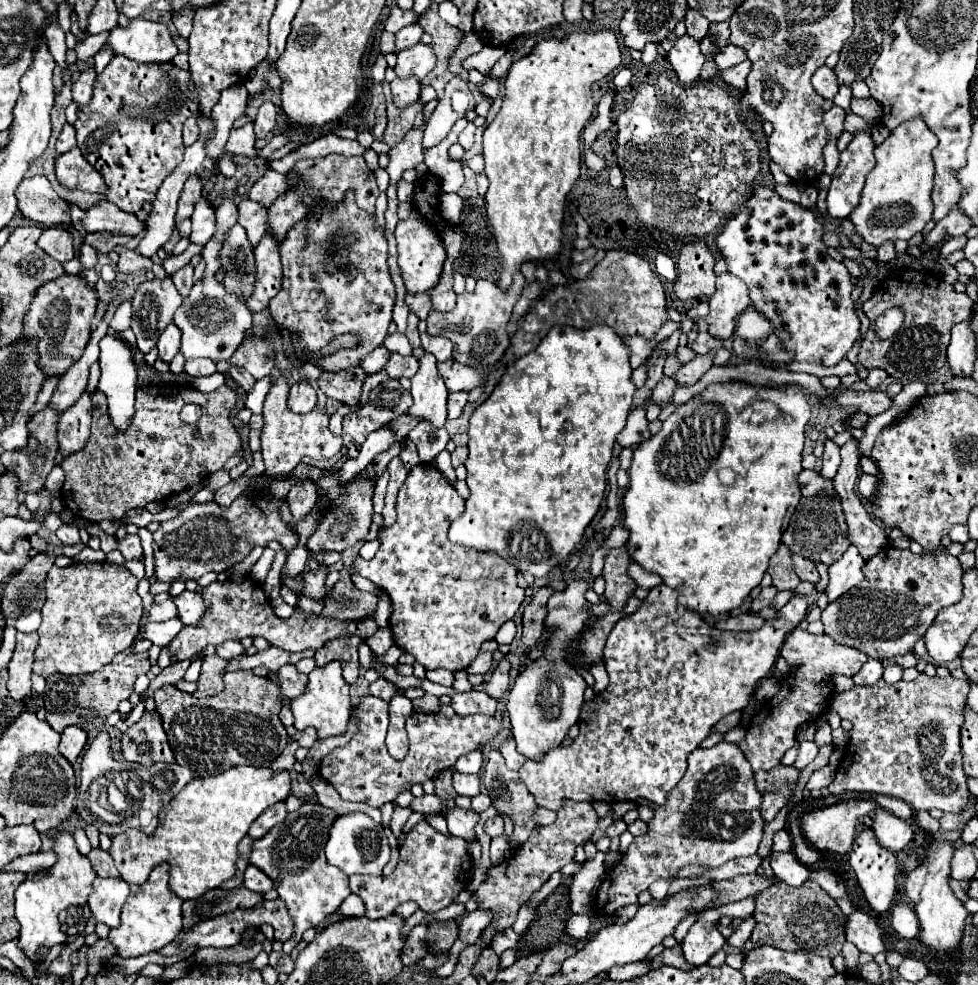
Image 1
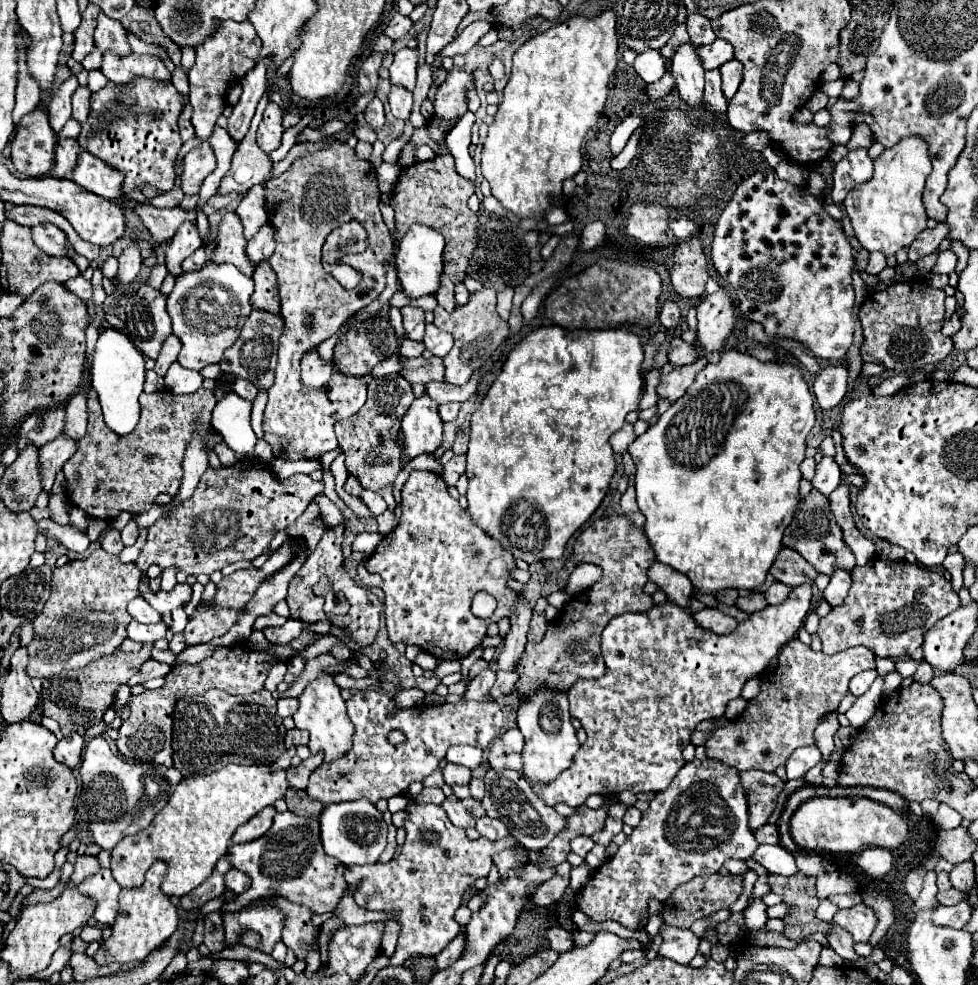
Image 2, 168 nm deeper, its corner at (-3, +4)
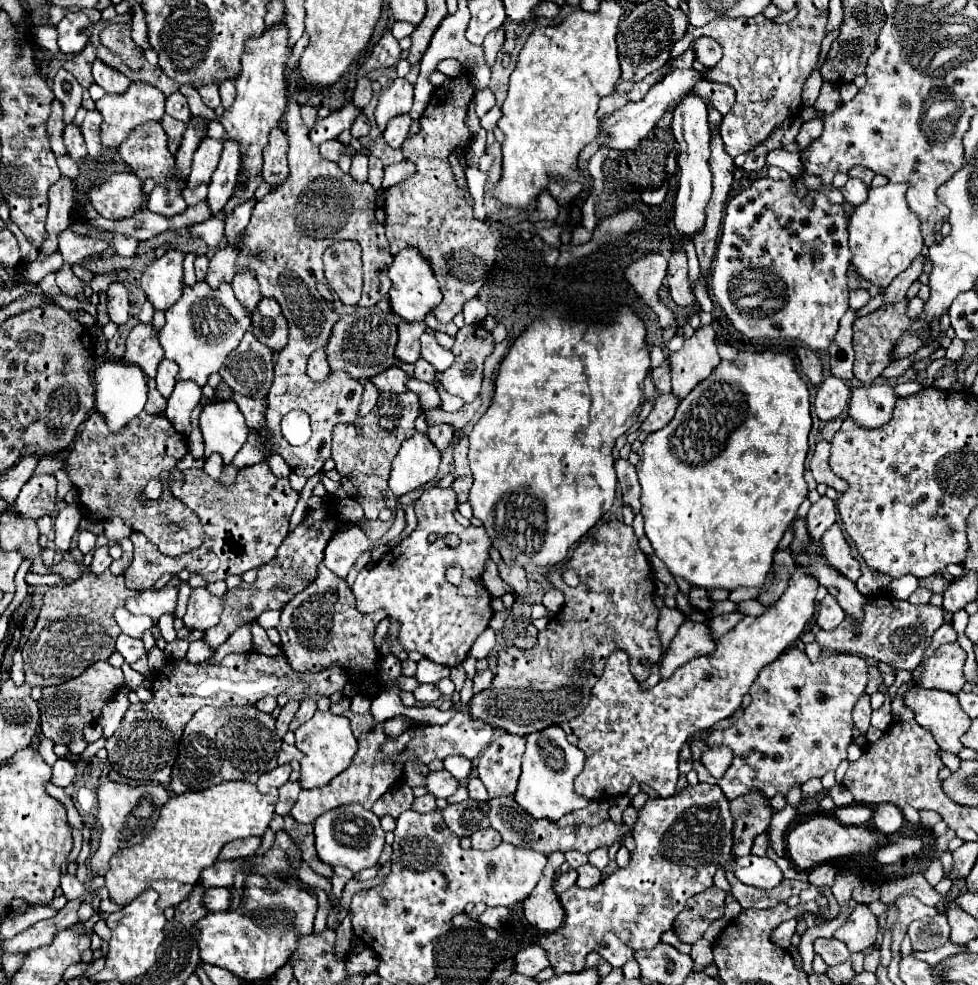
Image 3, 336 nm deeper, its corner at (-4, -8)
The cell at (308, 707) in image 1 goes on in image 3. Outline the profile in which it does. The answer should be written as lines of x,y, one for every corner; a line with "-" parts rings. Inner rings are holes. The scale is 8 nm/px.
330,709
316,711
314,717
306,723
302,723
294,733
296,733
296,747
304,753
304,759
300,761
300,765
302,765
300,783
304,789
328,785
336,775
340,775
344,769
348,769
348,765
352,763
352,757
356,755
356,749
358,749
358,743
350,729
348,717
334,715

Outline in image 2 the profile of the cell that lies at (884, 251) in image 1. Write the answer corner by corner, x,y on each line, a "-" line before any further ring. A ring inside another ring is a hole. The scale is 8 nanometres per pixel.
871,253
869,265
867,265
865,273
869,273
869,275
879,275
883,269
885,269
885,257
883,257
881,253

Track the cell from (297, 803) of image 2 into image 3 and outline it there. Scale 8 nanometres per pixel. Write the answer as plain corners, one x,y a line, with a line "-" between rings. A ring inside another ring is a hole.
284,815
284,829
288,831
288,835
298,843
298,847
302,849
304,861
320,875
324,877
332,877
334,869
330,865
324,865
324,861
318,859
316,849
314,849
314,833
312,833
312,823
302,825
298,823
292,815

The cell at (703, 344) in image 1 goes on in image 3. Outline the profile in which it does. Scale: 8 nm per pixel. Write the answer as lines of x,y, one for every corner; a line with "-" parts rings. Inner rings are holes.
668,359
660,367
656,367
652,371
652,379
654,379
654,385
660,389
660,393
670,393
672,391
672,385
670,385
670,361

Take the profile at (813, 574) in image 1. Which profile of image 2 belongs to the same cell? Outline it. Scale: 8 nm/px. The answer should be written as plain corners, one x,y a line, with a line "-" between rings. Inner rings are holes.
783,547
771,567
771,575
775,577
775,581
783,585
797,587
801,583
813,583
813,579
817,577
817,571
799,553
795,553
789,547

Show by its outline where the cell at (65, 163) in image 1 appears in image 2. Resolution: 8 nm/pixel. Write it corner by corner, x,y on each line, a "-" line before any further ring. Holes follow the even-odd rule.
81,153
79,163
73,169
73,181
83,189
103,197
103,199
119,199
123,195
123,179
125,175
99,157
91,153

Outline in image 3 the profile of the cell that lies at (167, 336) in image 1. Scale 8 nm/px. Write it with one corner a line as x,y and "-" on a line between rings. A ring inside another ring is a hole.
164,359
164,361
158,365
156,385
158,385
158,391
160,391
164,397
170,397
170,393
172,393
172,389
174,389
174,383
176,383
176,375
178,375
178,365
176,365
174,361

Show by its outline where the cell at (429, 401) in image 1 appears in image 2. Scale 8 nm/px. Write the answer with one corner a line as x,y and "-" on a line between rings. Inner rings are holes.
427,393
415,399
401,421
401,433
403,455
407,461
423,453
435,453
443,443
443,421
437,413
437,401

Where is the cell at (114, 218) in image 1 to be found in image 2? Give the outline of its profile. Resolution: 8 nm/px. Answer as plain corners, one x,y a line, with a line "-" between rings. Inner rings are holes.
143,203
143,205
135,205
133,211
139,215
139,219
151,231
151,235
157,243
169,241
177,233
177,229
183,221
191,221
191,223
197,221
195,211
183,211
181,207
159,209
149,203

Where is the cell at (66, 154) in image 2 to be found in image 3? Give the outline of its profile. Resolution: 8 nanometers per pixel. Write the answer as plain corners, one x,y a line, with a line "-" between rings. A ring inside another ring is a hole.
60,177
48,189
48,199
50,199
50,209
46,219
48,239
44,241
44,247
40,249
42,255
50,255
58,249
58,233
68,227
70,209
74,207
74,189
76,189
76,181
68,177

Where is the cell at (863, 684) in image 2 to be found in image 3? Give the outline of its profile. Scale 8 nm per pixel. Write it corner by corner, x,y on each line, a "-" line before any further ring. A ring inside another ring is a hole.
862,695
860,701
856,701
854,705
854,725
860,729
860,733
866,733
870,727
870,715
872,715
872,707
870,707
870,695

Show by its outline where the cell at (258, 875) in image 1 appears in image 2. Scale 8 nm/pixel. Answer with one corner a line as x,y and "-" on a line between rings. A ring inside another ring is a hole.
231,869
231,873
225,875
225,889
227,891
233,891
237,895
243,893
243,891
247,891
249,889
249,883
251,883
251,879
247,875
239,873
237,869

